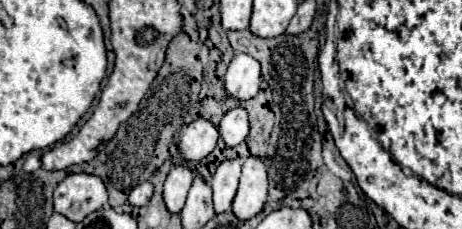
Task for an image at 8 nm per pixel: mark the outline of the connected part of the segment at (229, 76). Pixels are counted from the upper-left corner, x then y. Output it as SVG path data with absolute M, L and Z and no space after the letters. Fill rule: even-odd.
M236 54L226 70L226 90L238 100L248 100L260 90L260 62L250 54Z

